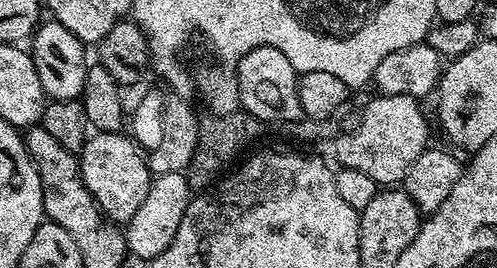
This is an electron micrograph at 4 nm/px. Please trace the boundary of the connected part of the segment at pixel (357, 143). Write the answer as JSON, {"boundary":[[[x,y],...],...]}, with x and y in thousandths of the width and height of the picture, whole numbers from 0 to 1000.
{"boundary":[[[761,351],[734,399],[726,463],[704,504],[686,504],[670,534],[670,578],[698,631],[738,646],[761,690],[799,690],[827,631],[827,601],[865,545],[863,489],[847,433],[849,388],[823,354]]]}

